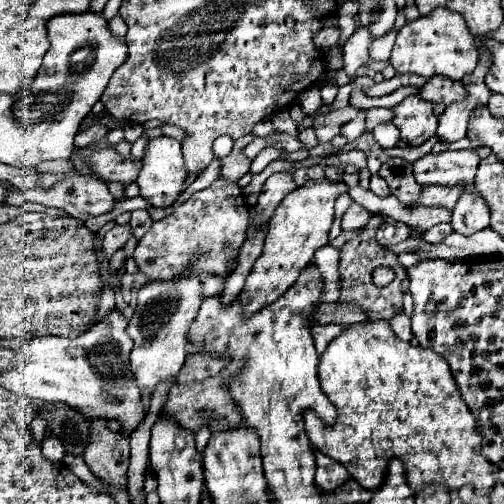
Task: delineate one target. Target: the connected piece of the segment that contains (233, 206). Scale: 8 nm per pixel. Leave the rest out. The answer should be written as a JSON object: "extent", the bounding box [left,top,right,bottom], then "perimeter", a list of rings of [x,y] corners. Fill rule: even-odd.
{"extent":[133,178,247,280],"perimeter":[[[217,178],[209,188],[195,192],[173,214],[153,222],[151,230],[139,240],[133,258],[139,266],[139,272],[149,276],[149,280],[173,280],[177,274],[183,274],[191,268],[207,266],[211,274],[221,276],[227,272],[227,260],[231,260],[231,256],[235,256],[245,242],[245,228],[247,204],[243,202],[241,188],[227,178]],[[207,252],[213,254],[211,260]]]}

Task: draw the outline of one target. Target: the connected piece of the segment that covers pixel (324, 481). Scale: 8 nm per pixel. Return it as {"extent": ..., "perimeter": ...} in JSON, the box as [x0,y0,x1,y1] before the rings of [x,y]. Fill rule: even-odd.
{"extent":[315,450,349,490],"perimeter":[[[315,450],[315,460],[317,460],[317,472],[315,472],[315,482],[321,490],[335,490],[339,484],[343,484],[349,474],[343,464],[331,460],[327,454]]]}

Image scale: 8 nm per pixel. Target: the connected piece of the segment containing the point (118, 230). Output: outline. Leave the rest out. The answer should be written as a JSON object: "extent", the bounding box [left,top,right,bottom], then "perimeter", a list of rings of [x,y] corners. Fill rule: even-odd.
{"extent":[103,224,133,258],"perimeter":[[[115,224],[103,238],[103,252],[107,258],[111,258],[115,254],[115,250],[119,250],[121,246],[125,246],[125,242],[131,238],[133,230],[131,224]]]}

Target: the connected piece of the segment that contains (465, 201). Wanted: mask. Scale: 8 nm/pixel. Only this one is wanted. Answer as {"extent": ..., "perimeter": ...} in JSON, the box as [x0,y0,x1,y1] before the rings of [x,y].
{"extent":[451,192,489,234],"perimeter":[[[463,192],[457,206],[453,208],[451,226],[459,234],[473,234],[489,226],[489,212],[487,202],[479,192]]]}

